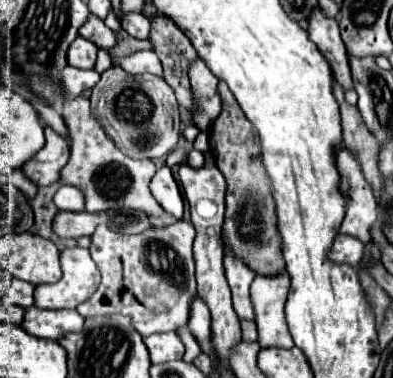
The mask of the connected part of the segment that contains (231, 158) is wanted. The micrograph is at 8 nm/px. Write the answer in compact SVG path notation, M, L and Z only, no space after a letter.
M219 81L219 95L223 109L211 125L209 149L215 155L219 171L227 179L227 211L223 223L225 249L245 261L245 265L257 275L281 275L285 271L285 261L281 255L281 239L277 233L277 217L273 197L269 193L269 181L265 181L265 169L261 169L259 161L257 137L253 135L251 123L247 121L245 113L241 113L241 107L225 81Z

